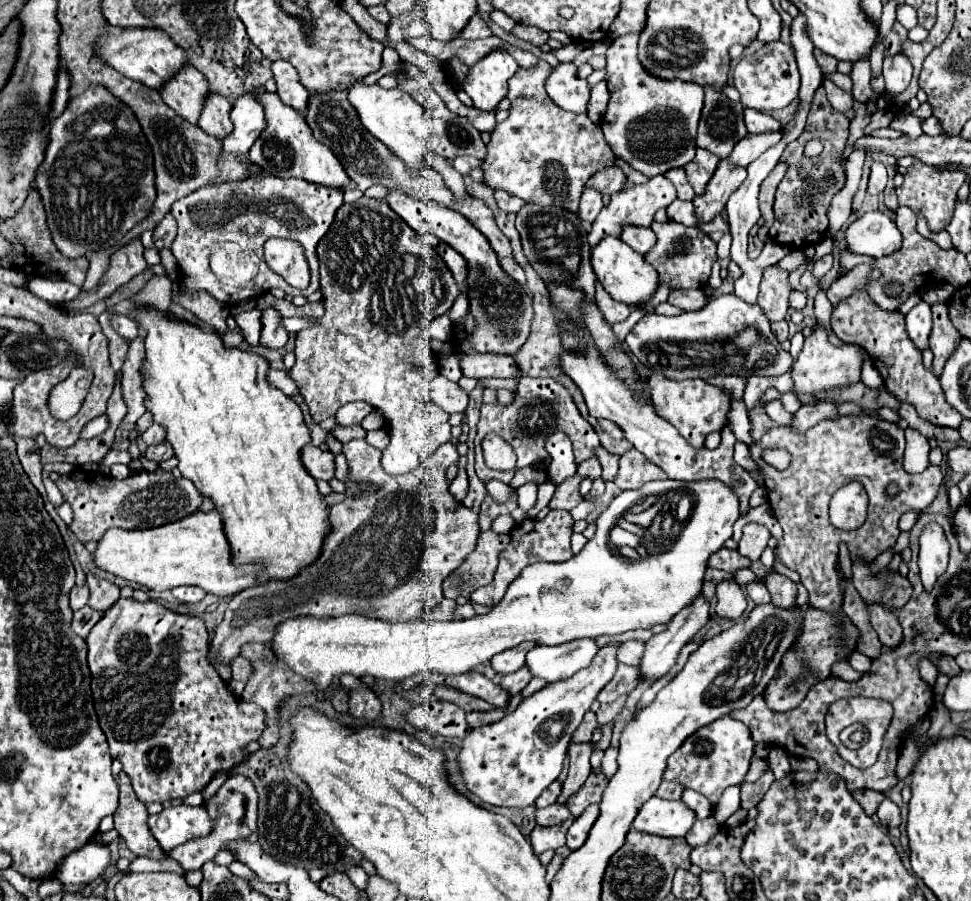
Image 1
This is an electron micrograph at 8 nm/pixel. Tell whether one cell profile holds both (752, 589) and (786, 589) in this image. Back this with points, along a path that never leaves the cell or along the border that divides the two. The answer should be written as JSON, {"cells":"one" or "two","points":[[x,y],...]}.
{"cells":"two","points":[[763,582],[764,586],[766,586],[768,592],[770,593],[771,603]]}

